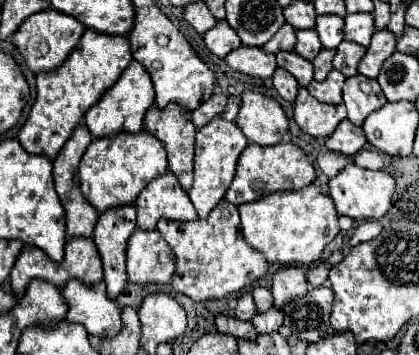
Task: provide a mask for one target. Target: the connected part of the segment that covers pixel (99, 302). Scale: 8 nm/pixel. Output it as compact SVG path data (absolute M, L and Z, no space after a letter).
M68 281L64 285L64 297L70 305L66 319L86 327L90 335L114 337L122 329L120 307L106 295L106 283L100 281L94 289L86 289L80 281Z

